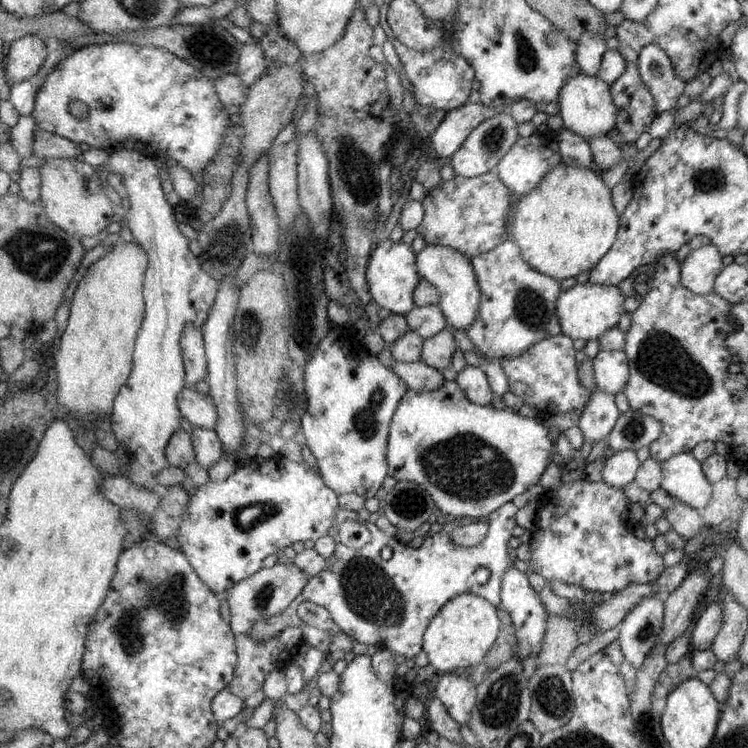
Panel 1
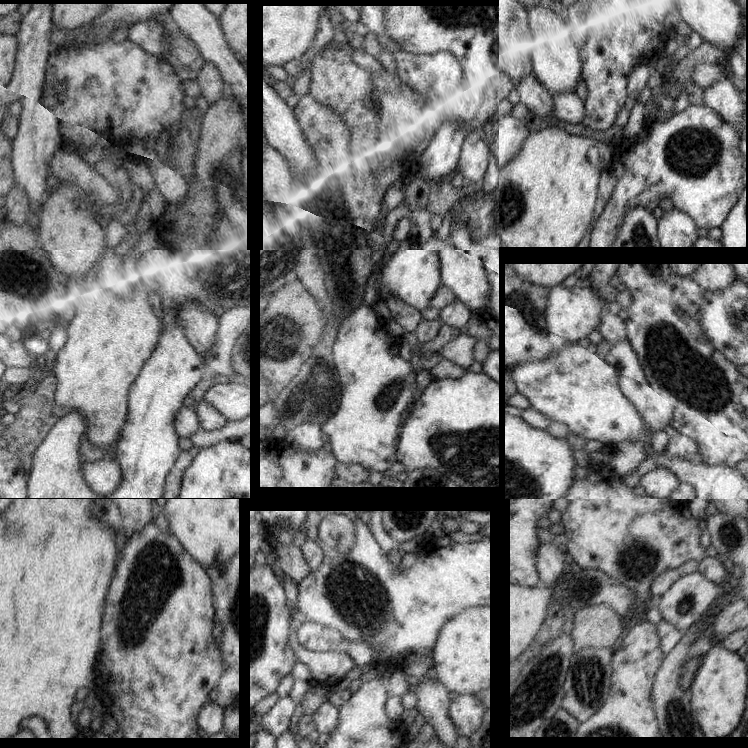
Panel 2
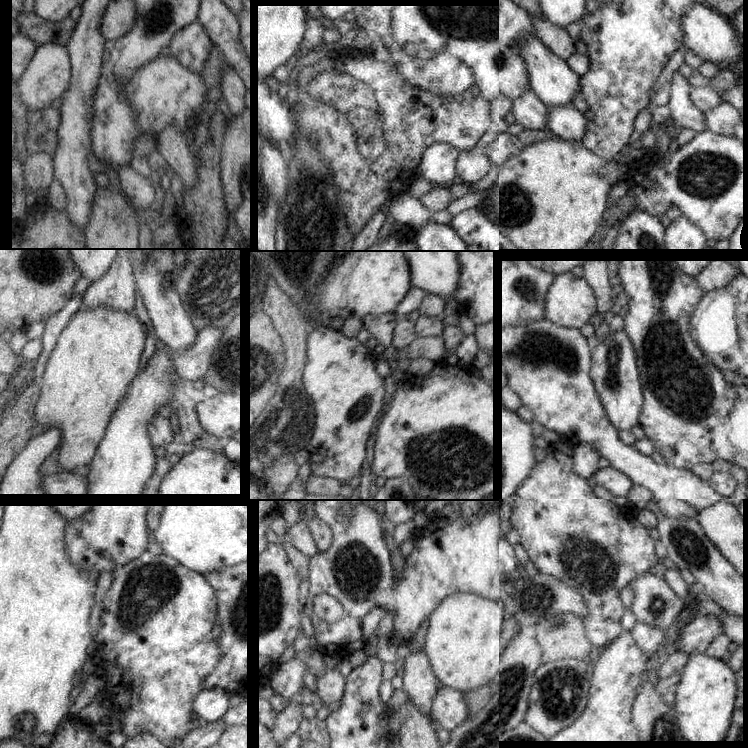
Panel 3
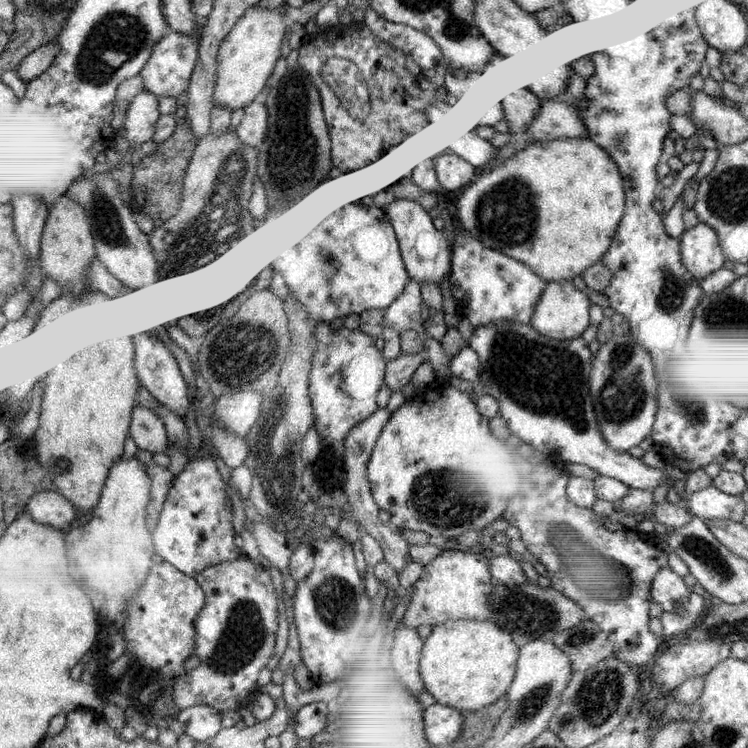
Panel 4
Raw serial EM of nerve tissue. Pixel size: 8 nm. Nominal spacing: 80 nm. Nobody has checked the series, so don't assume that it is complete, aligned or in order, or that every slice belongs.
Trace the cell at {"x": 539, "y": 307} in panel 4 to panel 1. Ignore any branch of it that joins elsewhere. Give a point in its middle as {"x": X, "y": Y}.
{"x": 588, "y": 310}

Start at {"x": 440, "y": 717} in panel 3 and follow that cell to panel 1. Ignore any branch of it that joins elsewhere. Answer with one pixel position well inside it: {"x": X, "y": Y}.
{"x": 458, "y": 695}

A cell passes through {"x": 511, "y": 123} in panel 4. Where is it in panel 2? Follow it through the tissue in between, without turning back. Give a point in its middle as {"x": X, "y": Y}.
{"x": 529, "y": 90}

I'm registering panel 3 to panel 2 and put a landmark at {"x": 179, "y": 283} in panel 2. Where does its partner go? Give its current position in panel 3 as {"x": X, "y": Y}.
{"x": 166, "y": 291}

